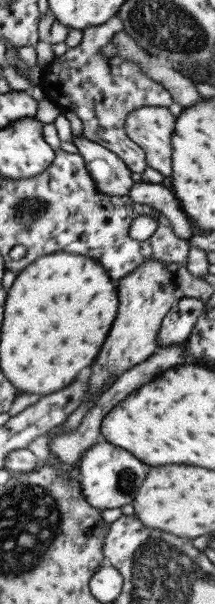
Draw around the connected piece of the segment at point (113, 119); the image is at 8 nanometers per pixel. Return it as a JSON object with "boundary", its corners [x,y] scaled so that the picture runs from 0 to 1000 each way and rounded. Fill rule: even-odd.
{"boundary":[[[521,26],[479,40],[381,48],[358,76],[312,79],[265,101],[167,114],[167,131],[209,164],[279,184],[340,185],[377,199],[381,225],[540,255],[581,275],[637,291],[674,276],[670,252],[581,222],[581,194],[656,177],[777,177],[800,162],[735,136],[670,124],[633,103],[549,93],[479,94],[460,81],[516,60],[567,50],[553,28]]]}

